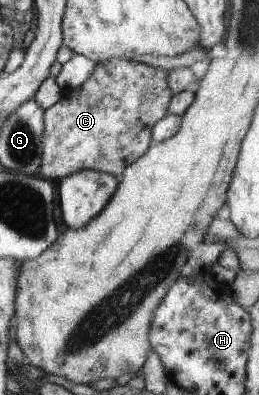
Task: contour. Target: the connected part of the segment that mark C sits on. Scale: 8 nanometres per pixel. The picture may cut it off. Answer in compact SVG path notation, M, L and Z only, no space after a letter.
M131 56L108 58L96 62L93 71L75 89L62 91L61 99L44 109L41 136L41 159L37 175L50 182L79 170L95 170L117 177L151 145L153 125L167 113L172 91L166 82L168 70L131 59Z

